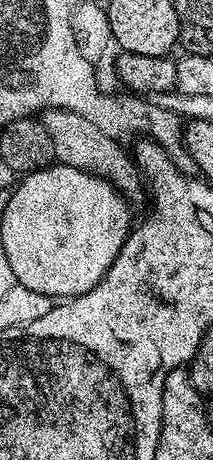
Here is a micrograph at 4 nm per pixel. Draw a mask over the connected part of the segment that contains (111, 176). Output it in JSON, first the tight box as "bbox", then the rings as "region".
{"bbox":[40,107,143,201],"region":[[[62,107],[48,108],[40,116],[41,124],[47,129],[47,137],[51,137],[51,149],[55,149],[55,160],[60,166],[74,167],[87,171],[99,179],[106,179],[113,188],[126,199],[136,201],[143,195],[143,176],[137,170],[137,165],[128,150],[121,148],[122,144],[113,139],[103,129],[99,129],[87,117]]]}

